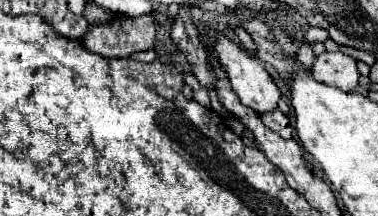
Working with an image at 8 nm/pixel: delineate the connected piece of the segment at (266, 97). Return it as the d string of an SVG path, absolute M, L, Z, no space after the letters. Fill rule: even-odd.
M219 37L219 39L211 45L211 49L213 49L213 53L219 57L223 69L227 71L227 75L229 75L229 79L231 79L233 91L239 95L239 99L241 99L243 105L251 107L251 109L257 111L259 115L277 109L277 101L281 99L281 93L279 93L275 81L271 79L271 75L265 71L265 67L263 67L261 61L257 61L255 57L249 57L237 43L233 43L233 41L227 39L227 37Z

